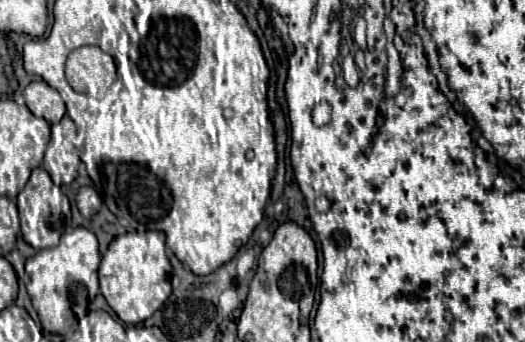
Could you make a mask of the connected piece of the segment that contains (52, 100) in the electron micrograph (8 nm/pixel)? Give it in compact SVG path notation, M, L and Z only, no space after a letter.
M44 80L30 82L24 90L24 100L26 100L28 110L34 116L44 118L50 124L60 122L62 116L66 114L66 106L64 106L62 96L52 86L48 86Z

